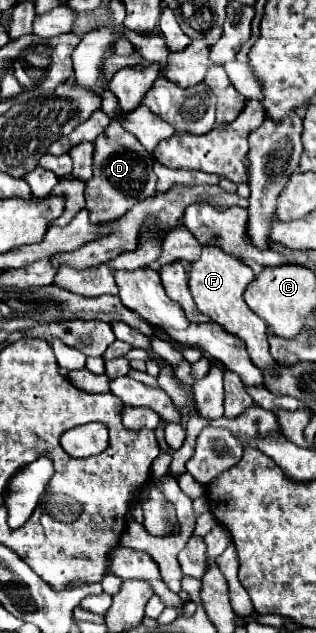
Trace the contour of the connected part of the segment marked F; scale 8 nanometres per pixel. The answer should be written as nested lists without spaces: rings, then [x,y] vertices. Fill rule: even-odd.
[[[203,246],[203,252],[199,256],[199,260],[195,260],[191,264],[191,272],[189,272],[189,290],[193,294],[193,300],[199,308],[199,312],[203,312],[205,316],[209,316],[213,322],[217,322],[225,332],[241,338],[247,346],[249,358],[251,362],[261,368],[261,370],[269,370],[269,372],[277,372],[279,364],[273,360],[271,352],[269,352],[269,342],[267,342],[267,326],[261,318],[257,318],[257,314],[253,314],[249,310],[249,306],[243,300],[245,288],[249,286],[249,282],[253,282],[253,272],[247,264],[243,264],[239,258],[225,254],[221,248],[215,246]]]

